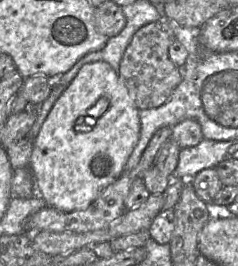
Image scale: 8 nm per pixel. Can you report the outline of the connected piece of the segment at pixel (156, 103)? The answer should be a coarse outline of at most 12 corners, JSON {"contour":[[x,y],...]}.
{"contour":[[168,18],[142,26],[119,76],[139,110],[162,106],[184,66]]}

